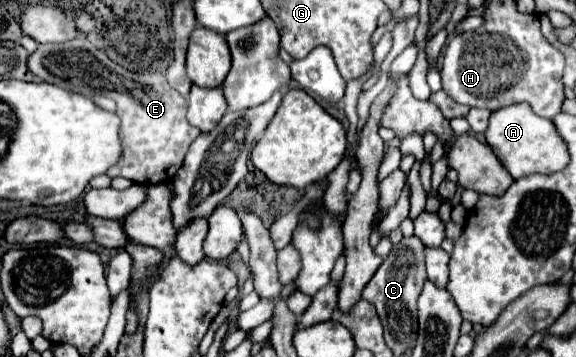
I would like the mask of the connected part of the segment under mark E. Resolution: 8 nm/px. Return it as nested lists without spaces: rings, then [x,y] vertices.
[[[76,37],[68,43],[48,43],[38,45],[38,49],[28,57],[28,69],[38,81],[52,83],[86,97],[96,93],[116,101],[116,113],[122,121],[122,157],[116,167],[108,171],[110,177],[126,177],[134,183],[154,183],[164,179],[174,179],[180,165],[184,163],[190,143],[200,135],[200,131],[188,125],[186,119],[186,99],[176,93],[160,73],[134,73],[122,65],[110,61],[110,57],[100,49],[90,49],[86,37]]]

